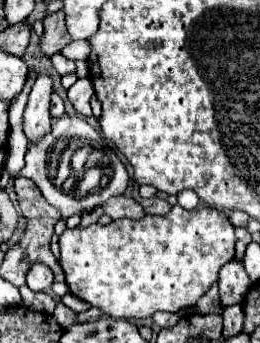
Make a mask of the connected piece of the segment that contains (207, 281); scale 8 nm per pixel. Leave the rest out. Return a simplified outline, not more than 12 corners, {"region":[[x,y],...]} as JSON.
{"region":[[214,208],[68,228],[70,292],[112,318],[192,308],[234,258]]}

